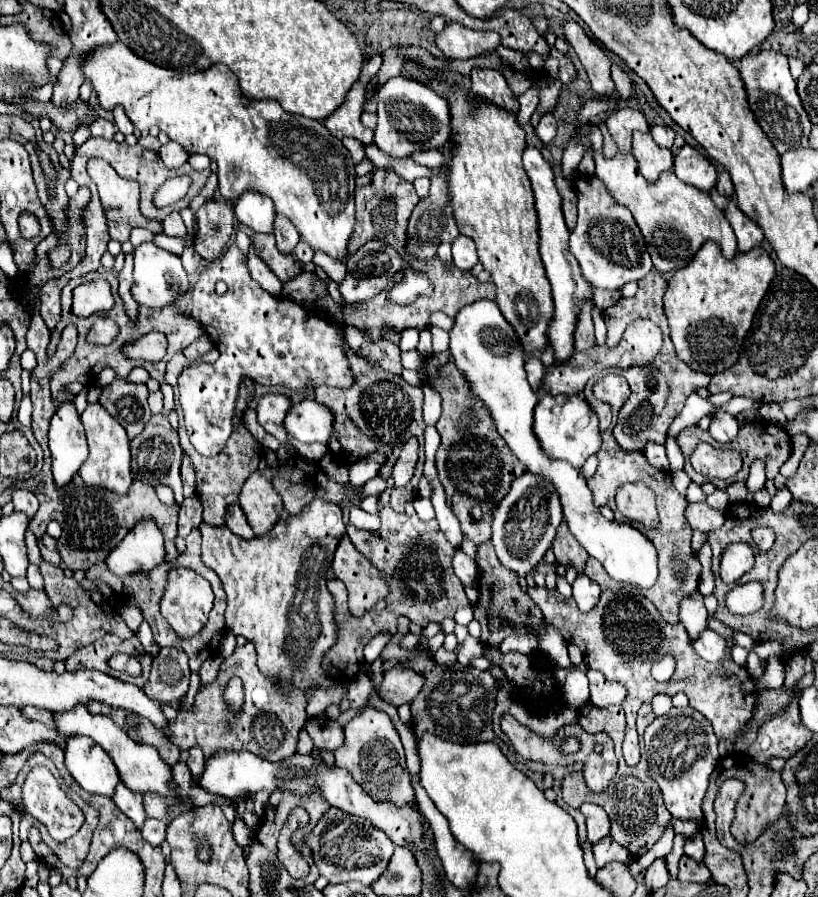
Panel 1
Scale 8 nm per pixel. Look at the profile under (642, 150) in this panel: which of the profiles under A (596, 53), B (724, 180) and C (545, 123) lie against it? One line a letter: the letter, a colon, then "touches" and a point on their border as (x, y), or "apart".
A: apart
B: apart
C: apart

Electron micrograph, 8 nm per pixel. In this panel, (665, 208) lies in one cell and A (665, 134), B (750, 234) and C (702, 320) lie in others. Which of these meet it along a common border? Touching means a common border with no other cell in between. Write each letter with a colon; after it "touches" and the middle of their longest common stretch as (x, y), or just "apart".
A: apart
B: touches (732, 229)
C: touches (701, 246)

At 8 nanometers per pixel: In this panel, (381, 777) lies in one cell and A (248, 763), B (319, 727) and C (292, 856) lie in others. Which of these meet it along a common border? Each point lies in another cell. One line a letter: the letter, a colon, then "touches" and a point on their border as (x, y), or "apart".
A: touches (367, 792)
B: touches (343, 740)
C: apart

